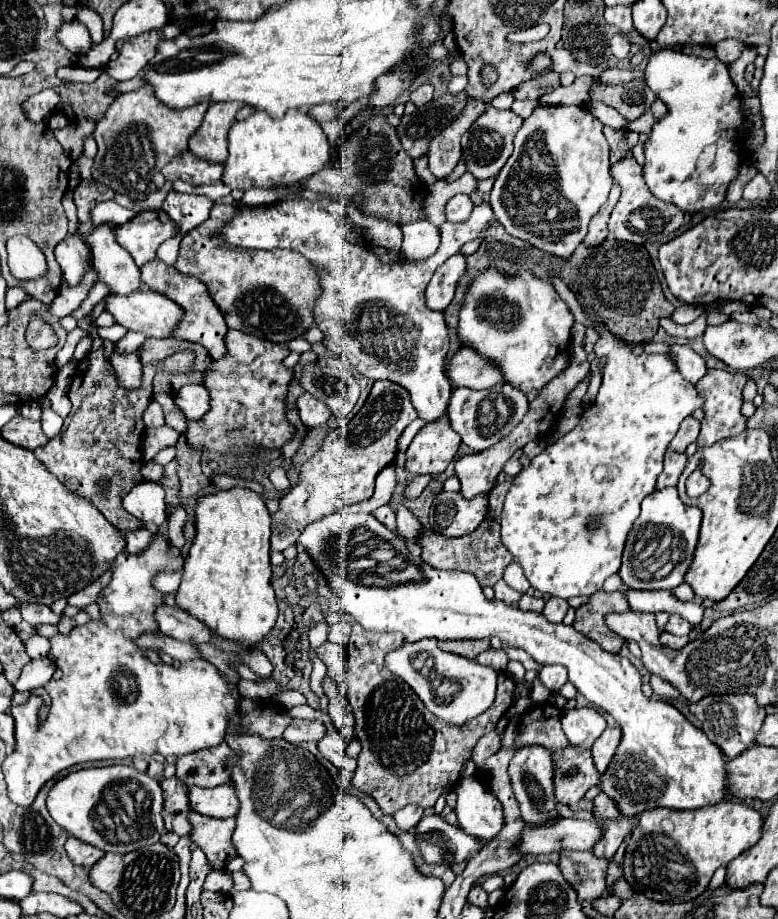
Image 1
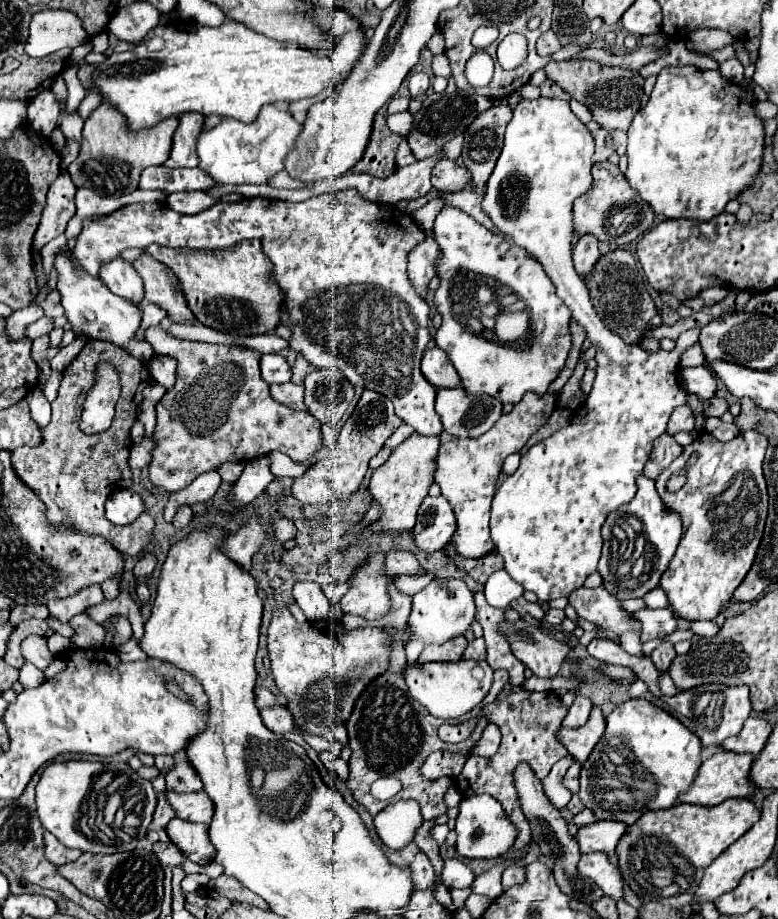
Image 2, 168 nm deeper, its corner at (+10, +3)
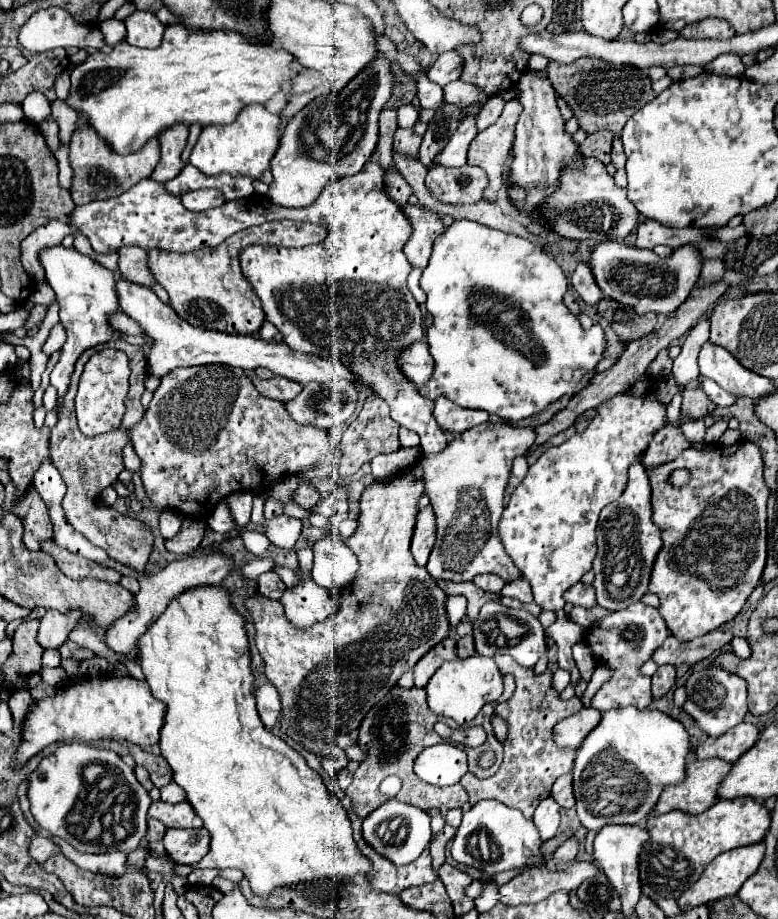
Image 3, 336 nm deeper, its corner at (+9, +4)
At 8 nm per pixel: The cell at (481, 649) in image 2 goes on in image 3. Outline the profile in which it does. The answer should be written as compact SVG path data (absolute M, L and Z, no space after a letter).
M461 637L461 639L457 641L457 655L459 655L459 659L465 659L465 657L473 657L473 655L477 655L473 637Z

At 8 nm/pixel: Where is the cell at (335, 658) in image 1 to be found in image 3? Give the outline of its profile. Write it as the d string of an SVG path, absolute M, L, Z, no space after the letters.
M389 477L389 479L375 479L375 481L363 491L363 495L361 495L359 527L357 527L357 531L355 531L349 539L345 539L345 545L347 545L347 547L357 555L357 559L359 559L359 571L357 571L355 579L341 591L341 595L339 595L341 607L339 607L339 611L337 611L335 615L331 615L329 619L325 619L325 621L321 621L321 623L315 623L315 625L311 625L308 629L297 629L287 621L285 611L283 611L283 605L281 605L279 601L267 599L267 597L249 597L249 599L245 601L245 605L247 605L249 611L253 613L253 621L255 621L255 645L257 645L257 649L259 649L263 661L265 661L265 675L267 675L267 679L277 687L277 691L279 691L279 695L281 695L281 705L283 705L283 709L281 709L281 721L279 721L281 731L283 731L285 735L289 735L293 741L301 743L307 751L319 755L320 760L325 757L331 757L331 755L325 755L329 753L329 747L333 745L335 735L355 731L355 729L359 727L361 719L363 719L363 717L367 715L367 711L371 709L371 705L379 703L379 701L383 699L383 695L387 695L387 691L399 681L399 677L401 677L409 667L413 667L431 647L435 647L439 641L443 641L443 639L447 637L447 633L449 633L449 623L447 623L447 615L445 615L445 607L443 607L447 595L445 595L445 593L439 589L439 585L431 579L431 575L427 573L427 569L425 569L425 567L419 567L419 565L415 563L415 559L411 559L411 549L409 549L409 545L411 545L411 535L413 535L413 529L415 529L415 519L417 519L417 515L419 515L417 503L419 503L419 499L421 499L421 495L423 495L423 487L425 487L425 481L423 481L423 479L419 479L419 483L411 483L411 479L395 479L395 477Z

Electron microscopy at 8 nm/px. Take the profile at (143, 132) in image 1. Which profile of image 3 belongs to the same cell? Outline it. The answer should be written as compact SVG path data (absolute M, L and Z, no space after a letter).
M85 123L81 129L77 129L71 137L71 153L69 161L73 167L73 187L71 187L71 197L75 205L85 205L95 199L109 199L117 197L125 191L129 191L135 183L139 183L145 177L151 177L151 171L159 163L159 141L157 137L151 139L151 143L145 143L135 155L115 155L99 135L95 135L95 129Z

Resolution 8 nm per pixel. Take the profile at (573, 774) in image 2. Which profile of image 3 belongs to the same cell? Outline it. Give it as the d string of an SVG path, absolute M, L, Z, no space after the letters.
M571 773L561 775L561 777L555 781L551 795L555 797L555 801L557 801L563 809L571 809L571 807L575 805L575 795L573 795L573 791L571 791Z

